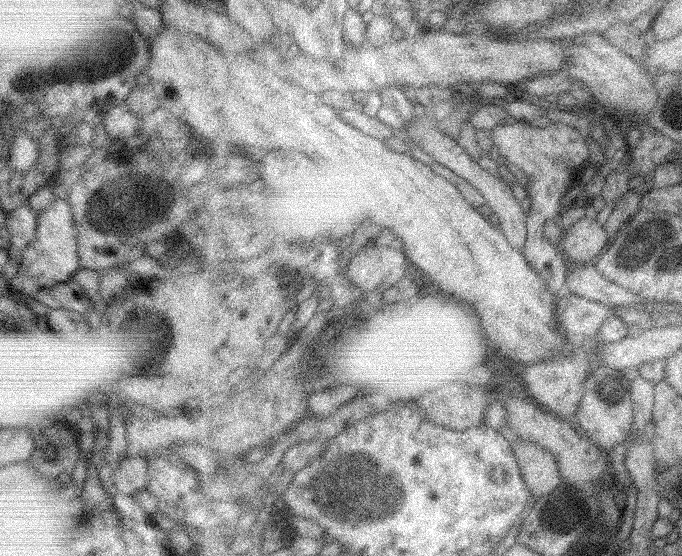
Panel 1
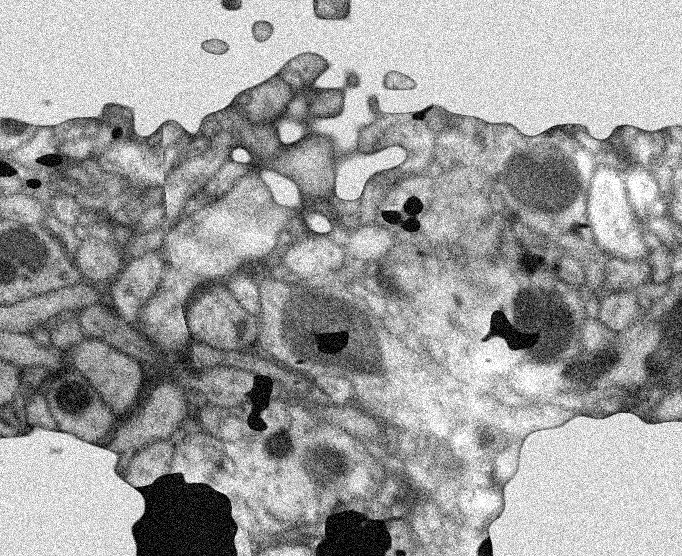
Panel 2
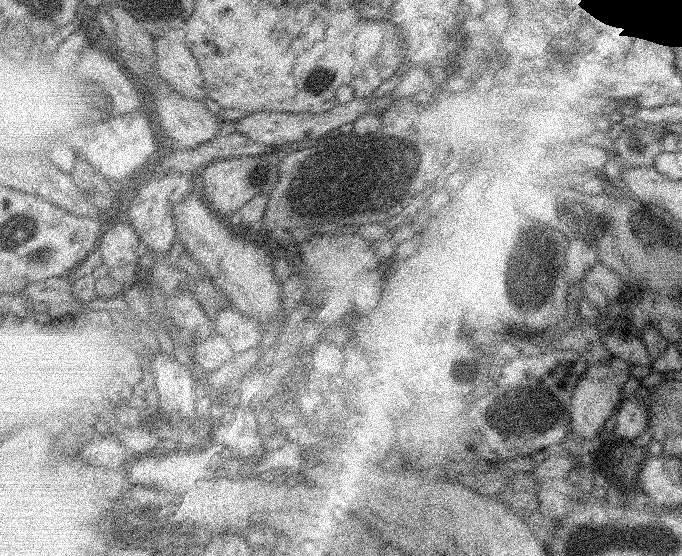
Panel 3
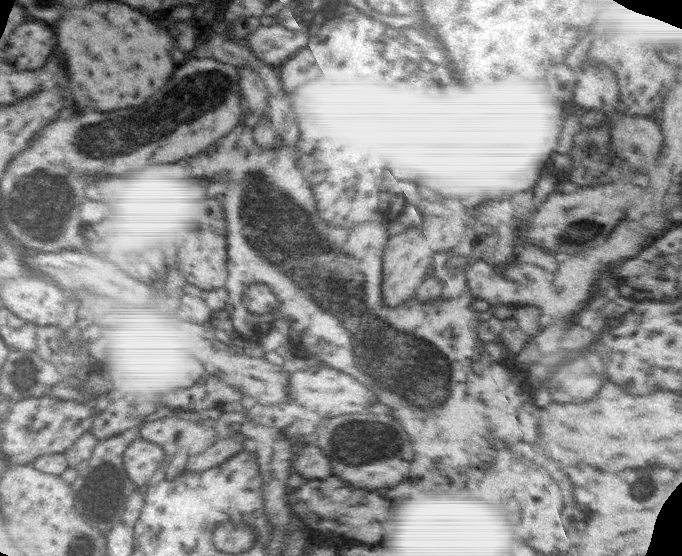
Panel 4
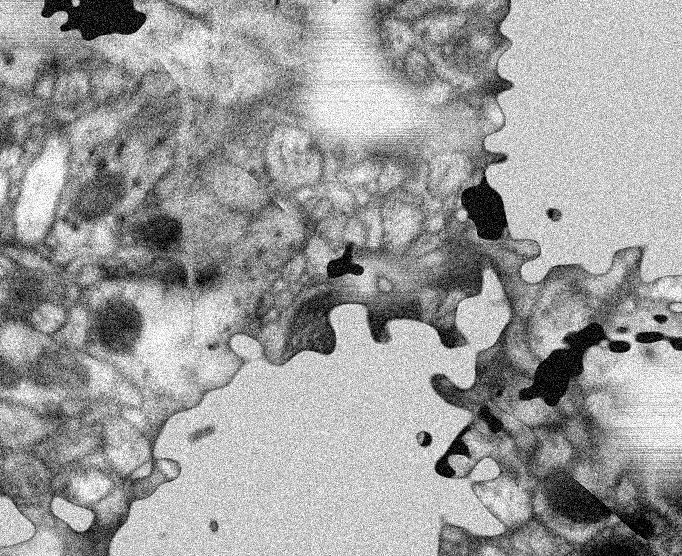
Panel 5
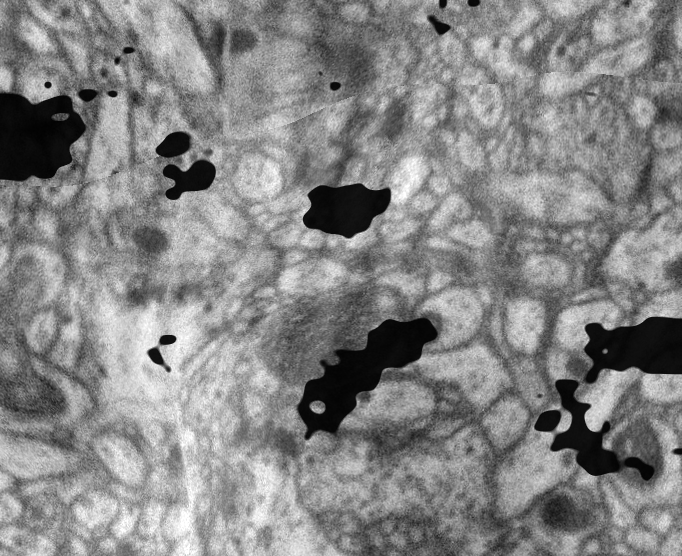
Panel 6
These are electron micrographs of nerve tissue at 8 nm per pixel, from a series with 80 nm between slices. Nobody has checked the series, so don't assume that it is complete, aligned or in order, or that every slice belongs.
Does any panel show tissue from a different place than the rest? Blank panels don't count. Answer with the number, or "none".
4

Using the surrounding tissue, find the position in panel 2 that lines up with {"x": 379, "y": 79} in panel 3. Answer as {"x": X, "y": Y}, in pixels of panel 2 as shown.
{"x": 343, "y": 443}

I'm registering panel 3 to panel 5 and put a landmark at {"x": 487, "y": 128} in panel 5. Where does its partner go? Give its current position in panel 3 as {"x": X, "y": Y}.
{"x": 211, "y": 415}

